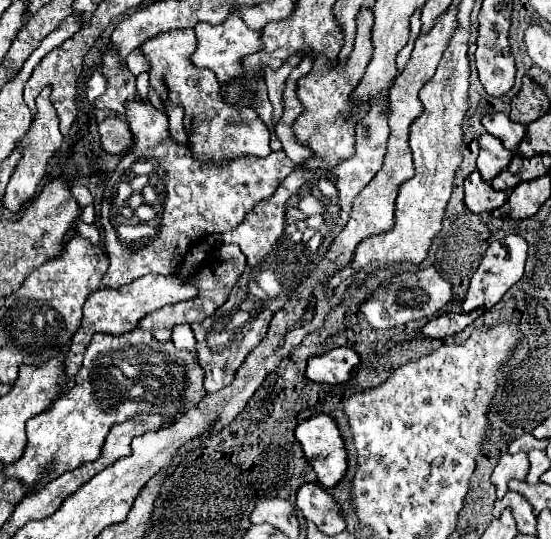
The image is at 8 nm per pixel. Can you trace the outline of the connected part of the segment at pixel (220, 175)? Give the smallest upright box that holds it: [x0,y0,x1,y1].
[100,101,296,289]

